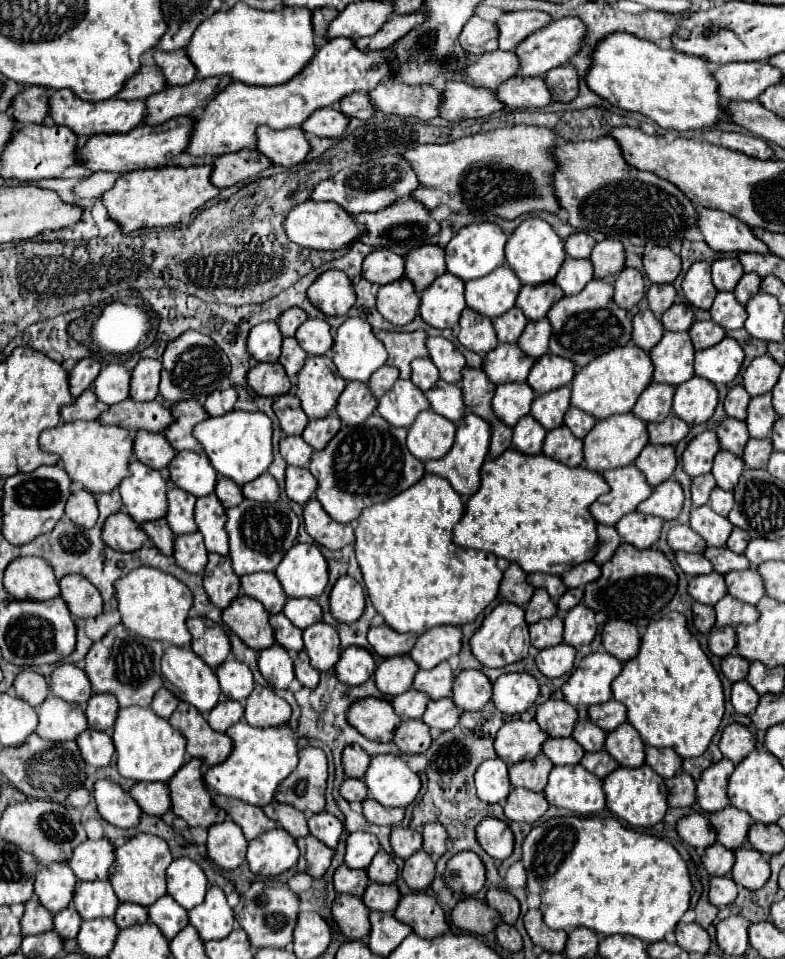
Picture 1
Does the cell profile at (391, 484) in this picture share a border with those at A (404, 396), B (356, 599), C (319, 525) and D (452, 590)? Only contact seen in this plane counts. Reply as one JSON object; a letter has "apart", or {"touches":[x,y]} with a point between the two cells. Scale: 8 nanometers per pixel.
{"A":{"touches":[389,422]},"B":"apart","C":{"touches":[328,513]},"D":{"touches":[389,498]}}

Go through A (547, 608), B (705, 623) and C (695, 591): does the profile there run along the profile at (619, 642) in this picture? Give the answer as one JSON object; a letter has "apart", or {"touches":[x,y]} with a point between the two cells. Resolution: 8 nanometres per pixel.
{"A":"apart","B":"apart","C":"apart"}

